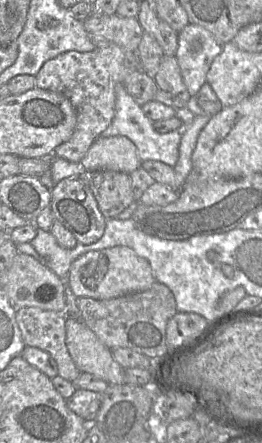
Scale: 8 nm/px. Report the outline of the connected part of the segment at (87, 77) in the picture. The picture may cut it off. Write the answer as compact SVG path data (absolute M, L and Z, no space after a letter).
M117 45L96 48L91 52L68 51L46 61L35 76L36 87L58 93L69 100L76 113L71 138L54 150L55 156L79 163L93 142L106 130L115 113L115 86L135 72L141 71L138 50L125 51Z

